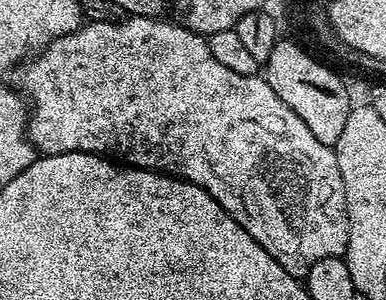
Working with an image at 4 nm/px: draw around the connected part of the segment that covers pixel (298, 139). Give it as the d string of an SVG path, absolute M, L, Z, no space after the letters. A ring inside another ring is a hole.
M123 16L109 22L87 22L72 34L54 38L48 46L38 51L18 71L18 85L31 105L25 131L31 145L40 155L65 152L102 154L122 160L128 166L136 166L139 170L157 170L161 174L183 178L186 182L205 188L205 192L209 192L209 196L213 196L213 200L217 200L217 204L221 204L221 208L225 208L225 212L229 212L229 216L233 216L233 220L237 220L237 224L241 224L241 228L245 228L245 232L249 232L249 236L253 236L253 240L257 240L257 244L261 244L261 248L265 248L265 252L269 252L269 256L273 256L273 260L277 260L277 264L281 264L281 268L285 268L285 272L294 278L306 279L309 268L317 264L317 260L343 258L346 245L349 244L349 224L346 218L345 184L342 182L334 149L321 144L321 140L309 132L305 120L301 120L301 116L297 116L297 112L293 112L293 108L289 108L289 104L285 104L285 100L273 92L266 77L254 74L241 76L241 72L233 72L230 68L217 64L213 52L209 52L204 35L195 34L178 21L159 21L163 20L158 17Z

